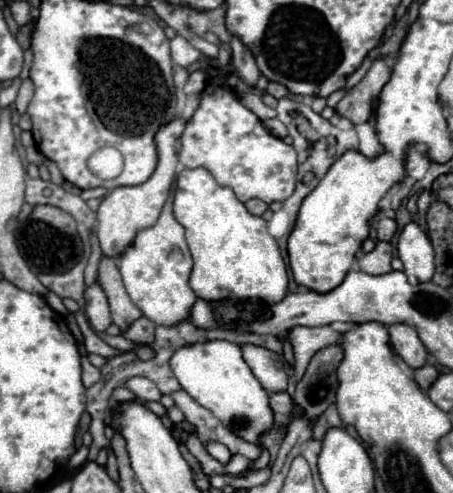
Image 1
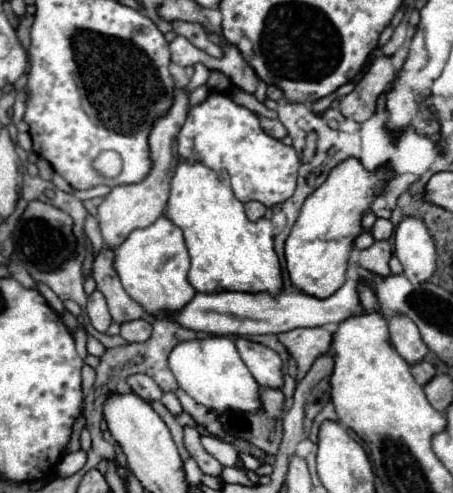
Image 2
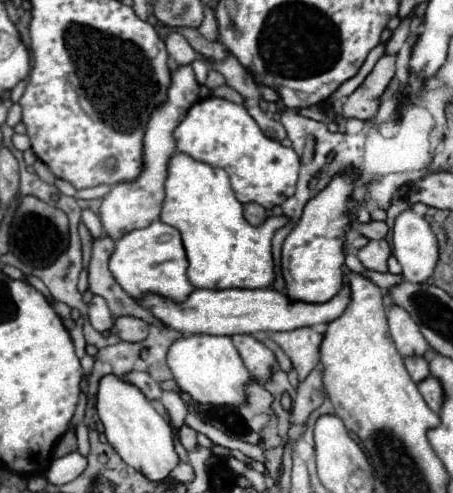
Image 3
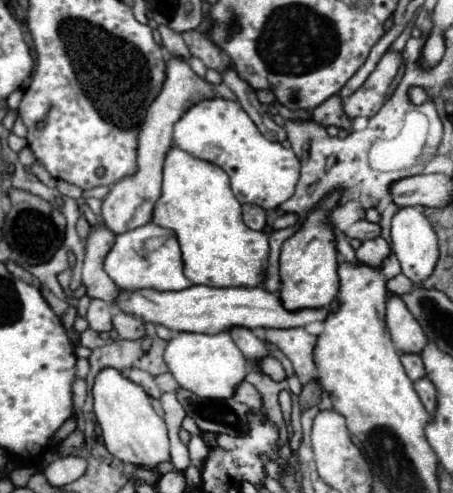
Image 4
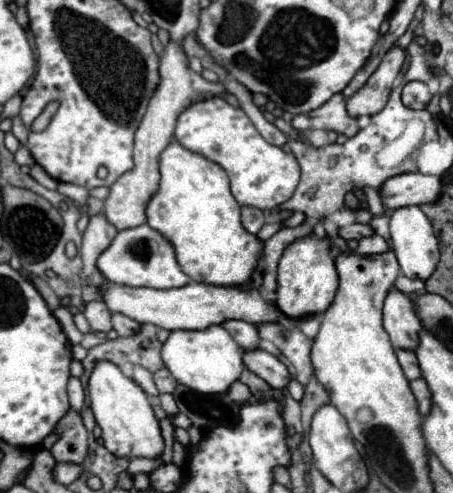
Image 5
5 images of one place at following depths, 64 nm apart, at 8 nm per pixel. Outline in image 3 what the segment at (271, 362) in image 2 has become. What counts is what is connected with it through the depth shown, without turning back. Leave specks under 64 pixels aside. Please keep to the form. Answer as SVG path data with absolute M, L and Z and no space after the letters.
M238 334L232 336L232 342L236 346L236 350L240 352L246 368L250 370L250 374L260 380L266 382L270 380L274 368L276 368L276 356L272 350L268 350L262 342L258 342L254 336L250 334Z

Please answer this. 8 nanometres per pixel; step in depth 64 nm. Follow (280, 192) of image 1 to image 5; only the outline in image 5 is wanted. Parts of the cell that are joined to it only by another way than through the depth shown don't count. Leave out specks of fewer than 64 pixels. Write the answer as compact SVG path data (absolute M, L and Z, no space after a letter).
M208 98L186 108L176 124L174 138L188 150L220 164L228 178L230 188L240 206L254 206L272 210L288 200L300 180L300 166L292 152L268 144L242 108L230 106L224 98Z

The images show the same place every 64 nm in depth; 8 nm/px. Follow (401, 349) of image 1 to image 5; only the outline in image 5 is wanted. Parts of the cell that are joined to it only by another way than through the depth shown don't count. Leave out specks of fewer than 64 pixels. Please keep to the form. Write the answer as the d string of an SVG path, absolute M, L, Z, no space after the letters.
M390 290L384 302L384 328L390 334L392 346L402 350L416 350L420 344L422 324L414 312L412 298Z

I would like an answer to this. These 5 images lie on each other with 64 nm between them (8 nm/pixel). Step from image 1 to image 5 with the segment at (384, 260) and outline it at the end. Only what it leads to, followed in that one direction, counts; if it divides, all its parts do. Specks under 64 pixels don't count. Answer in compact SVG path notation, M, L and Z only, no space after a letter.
M374 234L374 236L370 236L370 238L362 238L362 240L360 240L360 244L358 244L358 248L356 248L356 254L370 258L370 256L384 254L384 252L388 252L388 250L390 250L390 246L386 244L386 240L384 240L382 236Z

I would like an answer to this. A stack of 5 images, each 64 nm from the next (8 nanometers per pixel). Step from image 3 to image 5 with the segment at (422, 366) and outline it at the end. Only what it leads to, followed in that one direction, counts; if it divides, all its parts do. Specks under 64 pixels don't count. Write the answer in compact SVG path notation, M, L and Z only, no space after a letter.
M396 350L396 354L398 354L398 362L400 362L408 380L416 380L422 376L420 366L418 366L418 358L412 350Z

